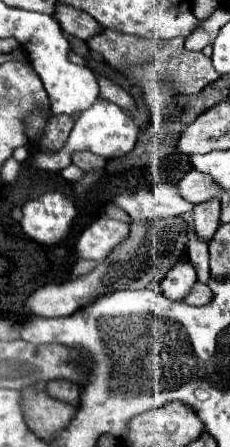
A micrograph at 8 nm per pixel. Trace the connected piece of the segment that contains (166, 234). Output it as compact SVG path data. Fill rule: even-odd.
M170 218L168 222L130 222L128 236L88 274L78 276L74 280L62 284L46 284L28 298L28 308L36 316L44 318L60 318L70 316L76 310L88 306L96 298L104 294L112 294L116 290L138 290L146 288L152 282L162 282L168 270L184 258L188 244L188 230L182 218Z

